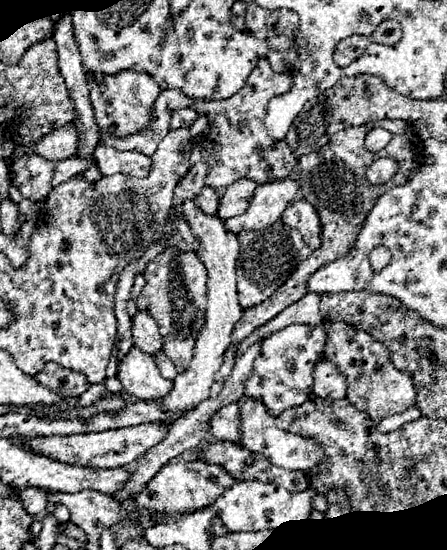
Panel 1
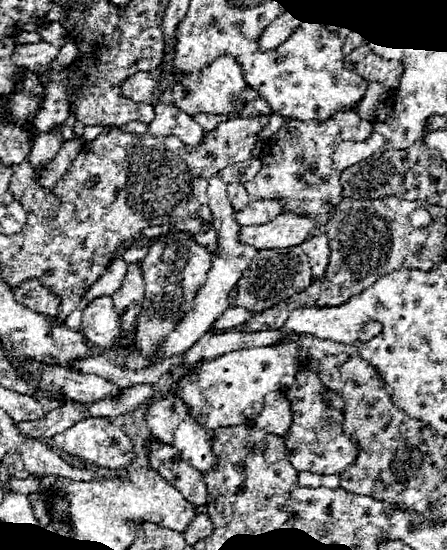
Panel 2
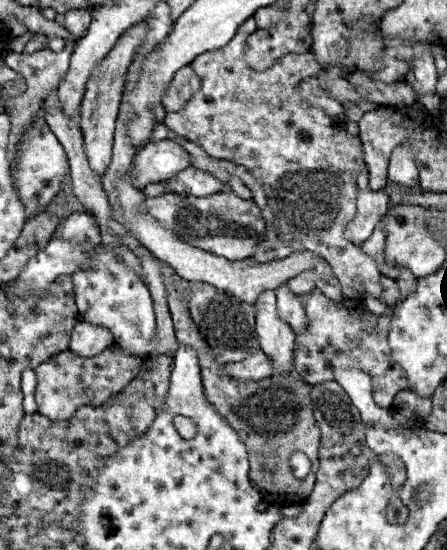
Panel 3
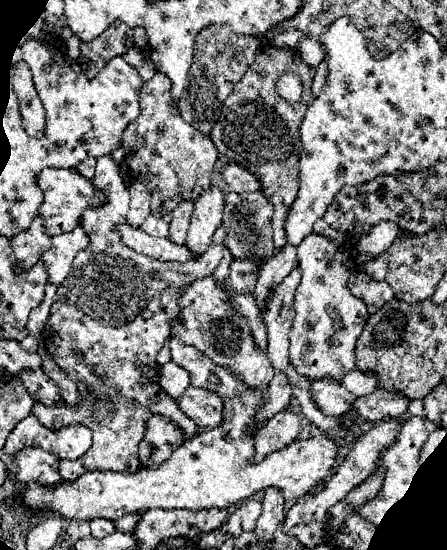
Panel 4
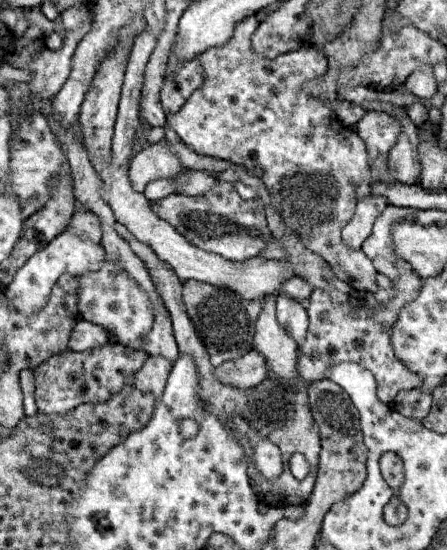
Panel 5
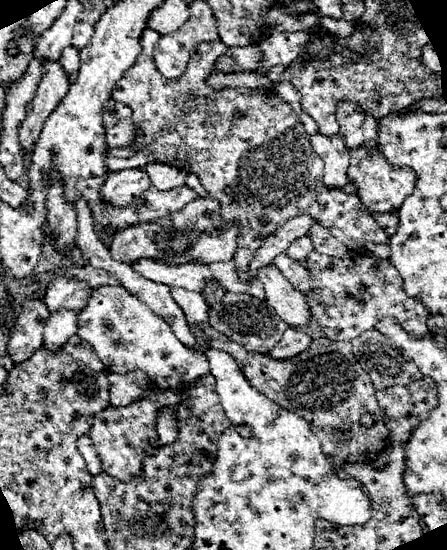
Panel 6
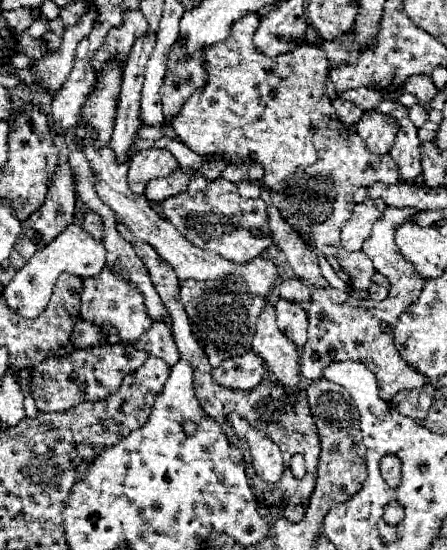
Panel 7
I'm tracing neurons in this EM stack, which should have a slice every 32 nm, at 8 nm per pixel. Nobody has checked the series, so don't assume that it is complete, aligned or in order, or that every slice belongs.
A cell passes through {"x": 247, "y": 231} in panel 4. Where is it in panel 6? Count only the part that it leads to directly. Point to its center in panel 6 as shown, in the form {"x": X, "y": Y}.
{"x": 247, "y": 320}

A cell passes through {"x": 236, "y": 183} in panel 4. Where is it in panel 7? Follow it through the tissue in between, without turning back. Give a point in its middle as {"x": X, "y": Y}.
{"x": 246, "y": 373}

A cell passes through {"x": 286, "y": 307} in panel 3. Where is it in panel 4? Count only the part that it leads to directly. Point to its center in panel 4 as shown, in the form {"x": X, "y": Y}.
{"x": 179, "y": 224}

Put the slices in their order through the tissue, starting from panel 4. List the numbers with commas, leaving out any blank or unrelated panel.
4, 6, 2, 3, 1, 5, 7

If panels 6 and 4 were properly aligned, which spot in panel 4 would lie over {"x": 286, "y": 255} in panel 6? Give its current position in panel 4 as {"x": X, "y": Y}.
{"x": 172, "y": 234}

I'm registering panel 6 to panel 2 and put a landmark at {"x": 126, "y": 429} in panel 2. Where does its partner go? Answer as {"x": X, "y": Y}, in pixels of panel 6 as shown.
{"x": 41, "y": 263}

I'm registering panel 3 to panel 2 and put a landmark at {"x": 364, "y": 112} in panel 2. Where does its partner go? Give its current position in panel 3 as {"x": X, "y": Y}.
{"x": 400, "y": 398}

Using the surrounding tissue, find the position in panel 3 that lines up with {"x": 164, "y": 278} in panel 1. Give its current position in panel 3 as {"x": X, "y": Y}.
{"x": 241, "y": 218}

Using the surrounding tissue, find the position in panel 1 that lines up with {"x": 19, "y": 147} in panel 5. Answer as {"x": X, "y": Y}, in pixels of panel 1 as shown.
{"x": 172, "y": 511}

